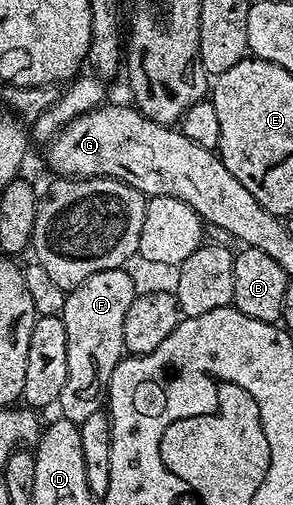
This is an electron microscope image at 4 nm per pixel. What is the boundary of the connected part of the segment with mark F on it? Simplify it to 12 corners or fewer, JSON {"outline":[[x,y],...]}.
{"outline":[[128,268],[65,294],[67,383],[57,405],[78,427],[102,412],[127,350]]}

